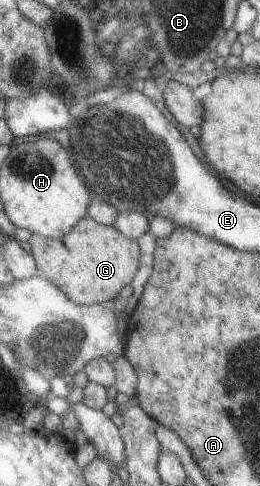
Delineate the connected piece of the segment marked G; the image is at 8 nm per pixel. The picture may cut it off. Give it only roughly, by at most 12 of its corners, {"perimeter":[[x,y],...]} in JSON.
{"perimeter":[[82,218],[32,234],[37,275],[83,306],[134,279],[136,240]]}

